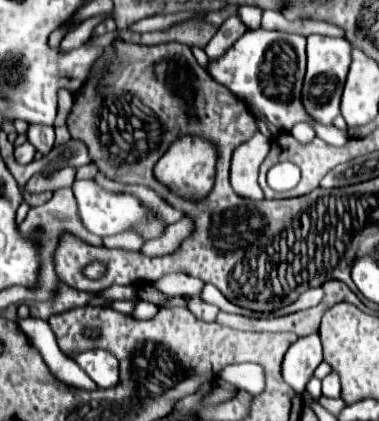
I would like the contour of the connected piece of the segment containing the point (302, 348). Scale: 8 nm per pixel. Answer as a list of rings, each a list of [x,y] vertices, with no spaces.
[[[318,333],[306,335],[290,345],[282,361],[282,377],[296,391],[302,393],[314,369],[322,363],[322,341]]]

